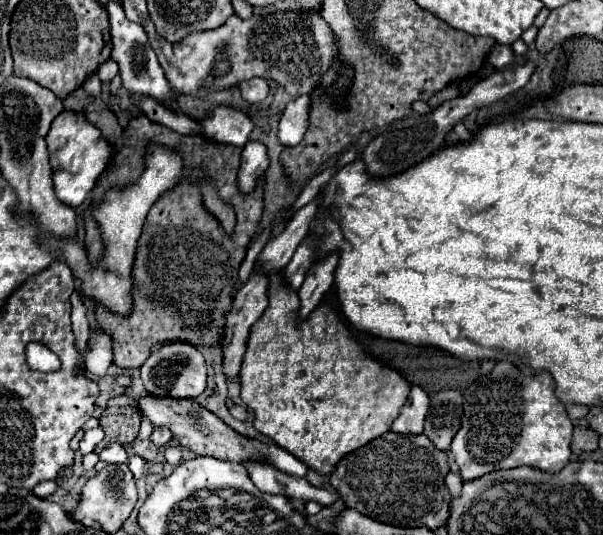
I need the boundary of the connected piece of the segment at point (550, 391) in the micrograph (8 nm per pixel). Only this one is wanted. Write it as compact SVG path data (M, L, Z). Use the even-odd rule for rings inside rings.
M499 361L487 375L481 375L465 389L461 429L453 437L451 453L465 481L477 479L495 469L519 465L539 467L543 471L561 471L571 457L571 435L573 423L565 411L565 405L555 397L555 381L549 371L529 373L511 361Z

